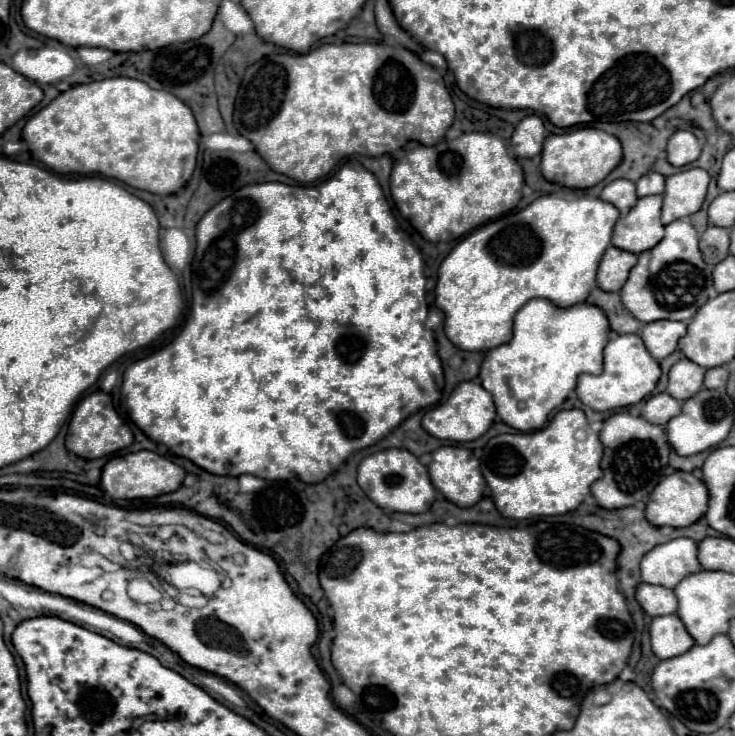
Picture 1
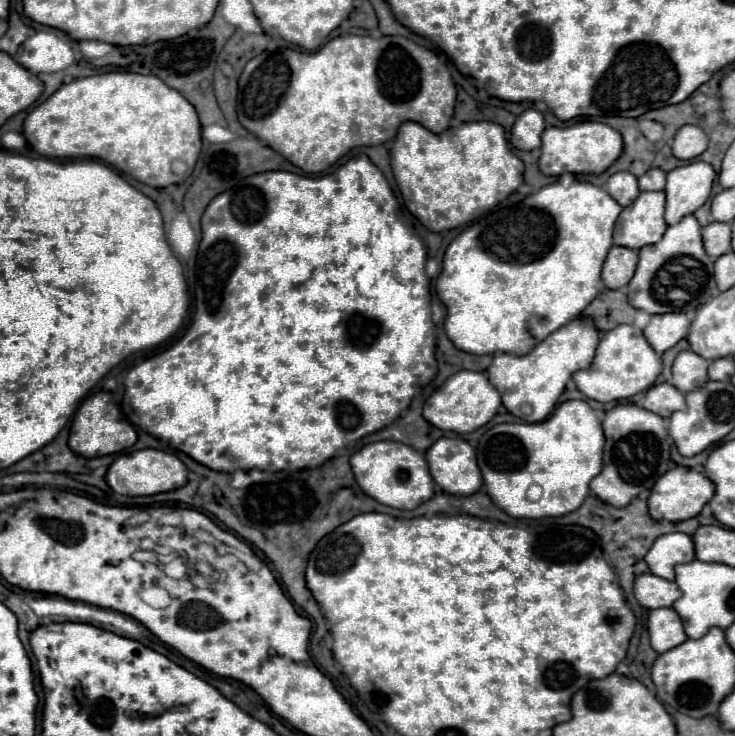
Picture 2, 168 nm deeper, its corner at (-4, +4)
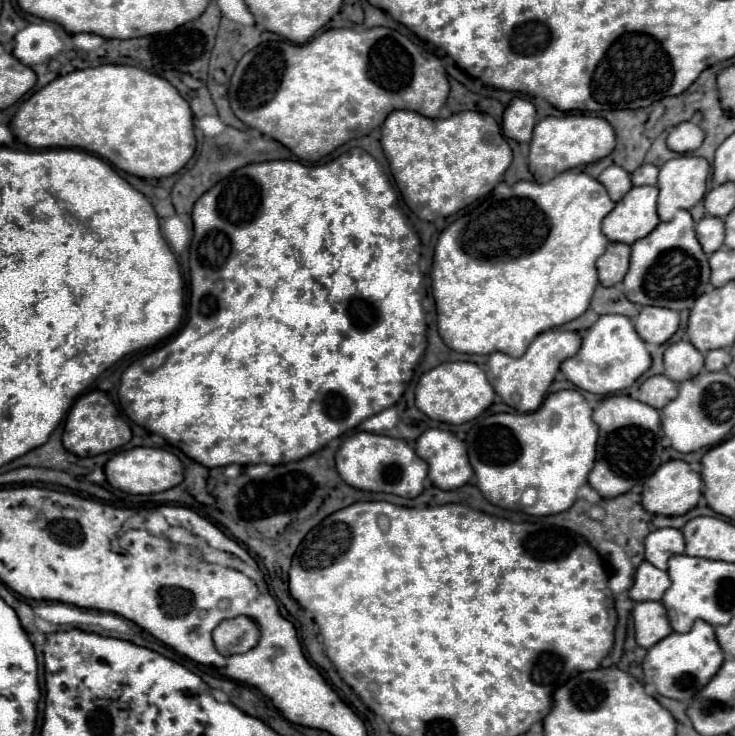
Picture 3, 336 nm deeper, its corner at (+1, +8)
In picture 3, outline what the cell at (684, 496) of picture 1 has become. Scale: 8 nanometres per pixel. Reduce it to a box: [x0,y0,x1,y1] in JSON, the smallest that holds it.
[641,461,701,515]

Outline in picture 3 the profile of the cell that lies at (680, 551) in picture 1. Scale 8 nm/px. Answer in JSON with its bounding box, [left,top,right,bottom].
[645,529,685,571]

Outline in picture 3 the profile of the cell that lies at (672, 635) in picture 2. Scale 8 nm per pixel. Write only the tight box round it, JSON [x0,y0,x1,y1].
[633,601,673,649]

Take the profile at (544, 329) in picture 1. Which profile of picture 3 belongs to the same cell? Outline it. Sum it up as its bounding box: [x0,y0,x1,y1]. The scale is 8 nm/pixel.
[485,329,581,413]

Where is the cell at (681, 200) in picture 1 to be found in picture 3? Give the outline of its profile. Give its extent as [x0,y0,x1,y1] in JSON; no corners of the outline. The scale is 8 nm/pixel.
[657,157,709,221]

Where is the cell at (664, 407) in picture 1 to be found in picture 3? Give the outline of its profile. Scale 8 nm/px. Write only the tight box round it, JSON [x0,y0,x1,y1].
[639,375,677,409]

